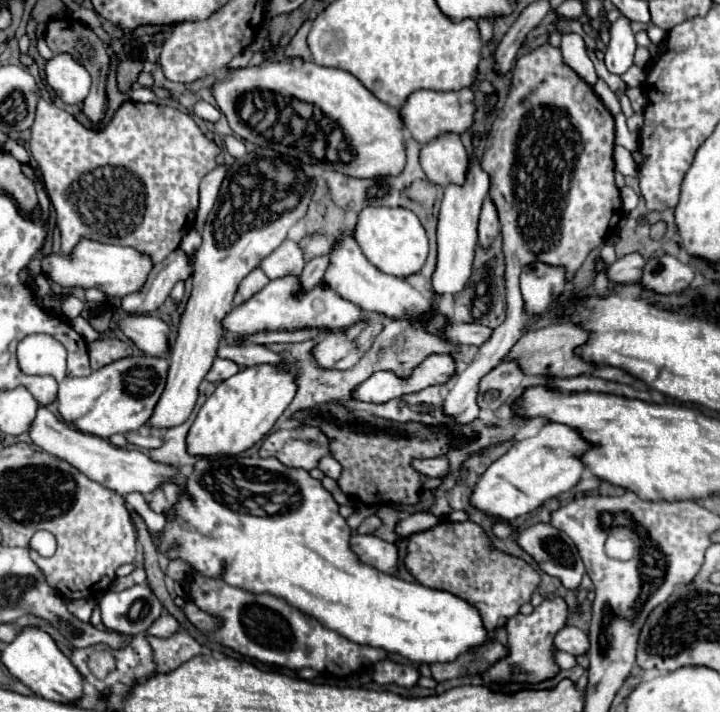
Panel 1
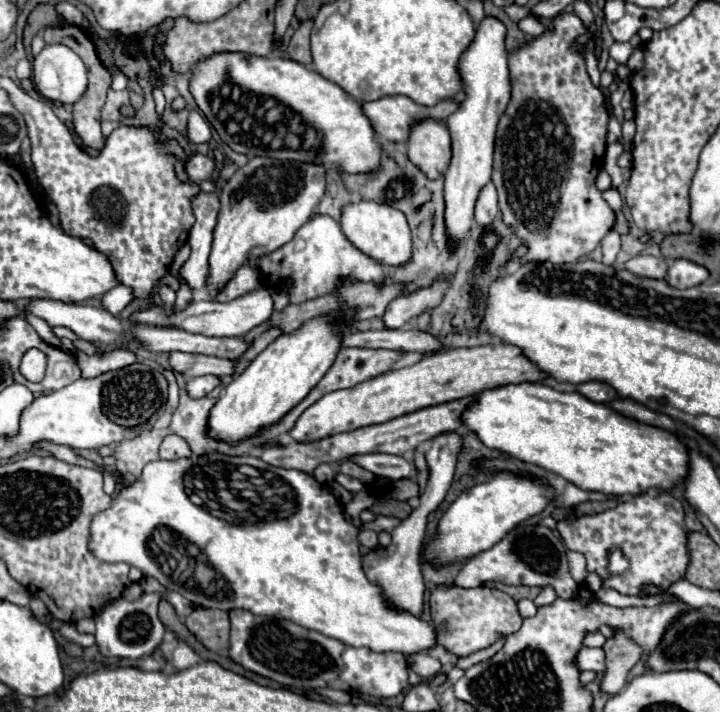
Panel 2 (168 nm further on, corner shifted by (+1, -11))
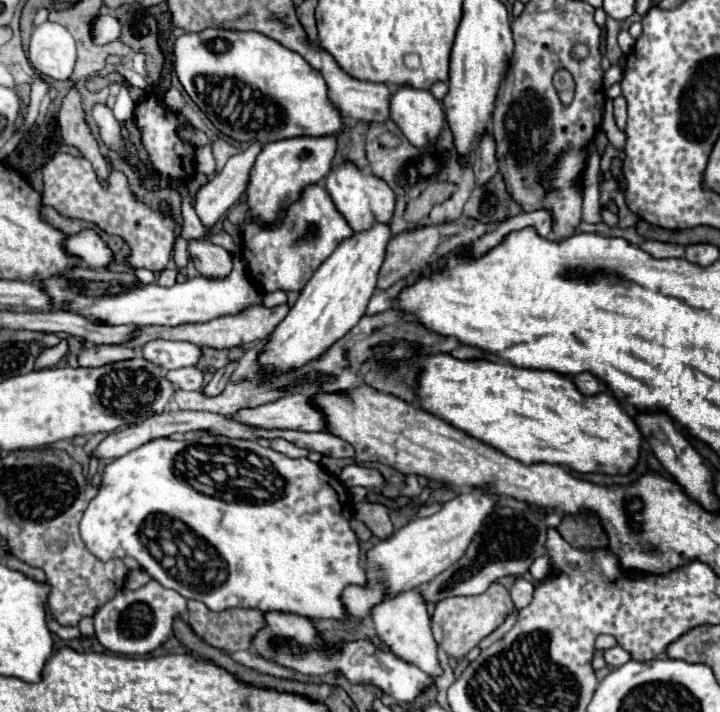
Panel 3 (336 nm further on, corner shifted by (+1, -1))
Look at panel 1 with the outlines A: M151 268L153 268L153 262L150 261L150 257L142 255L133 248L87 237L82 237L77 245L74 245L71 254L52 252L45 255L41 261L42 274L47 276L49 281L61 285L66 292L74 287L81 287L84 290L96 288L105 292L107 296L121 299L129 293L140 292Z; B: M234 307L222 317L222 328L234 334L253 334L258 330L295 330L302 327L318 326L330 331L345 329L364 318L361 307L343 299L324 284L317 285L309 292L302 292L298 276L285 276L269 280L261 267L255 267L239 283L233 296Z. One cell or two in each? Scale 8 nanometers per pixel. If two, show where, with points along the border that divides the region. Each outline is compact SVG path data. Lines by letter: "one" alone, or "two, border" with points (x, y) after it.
A: one
B: two, border (270, 280), (251, 296), (234, 306)

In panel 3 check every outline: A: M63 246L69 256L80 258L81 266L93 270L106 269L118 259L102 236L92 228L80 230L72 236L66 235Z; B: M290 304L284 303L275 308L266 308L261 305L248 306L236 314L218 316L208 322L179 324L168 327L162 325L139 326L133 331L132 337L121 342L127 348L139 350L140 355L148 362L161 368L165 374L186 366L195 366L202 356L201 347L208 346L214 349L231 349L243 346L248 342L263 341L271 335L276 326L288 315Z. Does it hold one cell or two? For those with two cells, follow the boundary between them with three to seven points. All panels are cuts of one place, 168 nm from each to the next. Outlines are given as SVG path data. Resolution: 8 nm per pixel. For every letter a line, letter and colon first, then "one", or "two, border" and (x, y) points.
A: one
B: two, border (200, 347), (190, 341), (156, 338), (146, 342), (139, 350)

